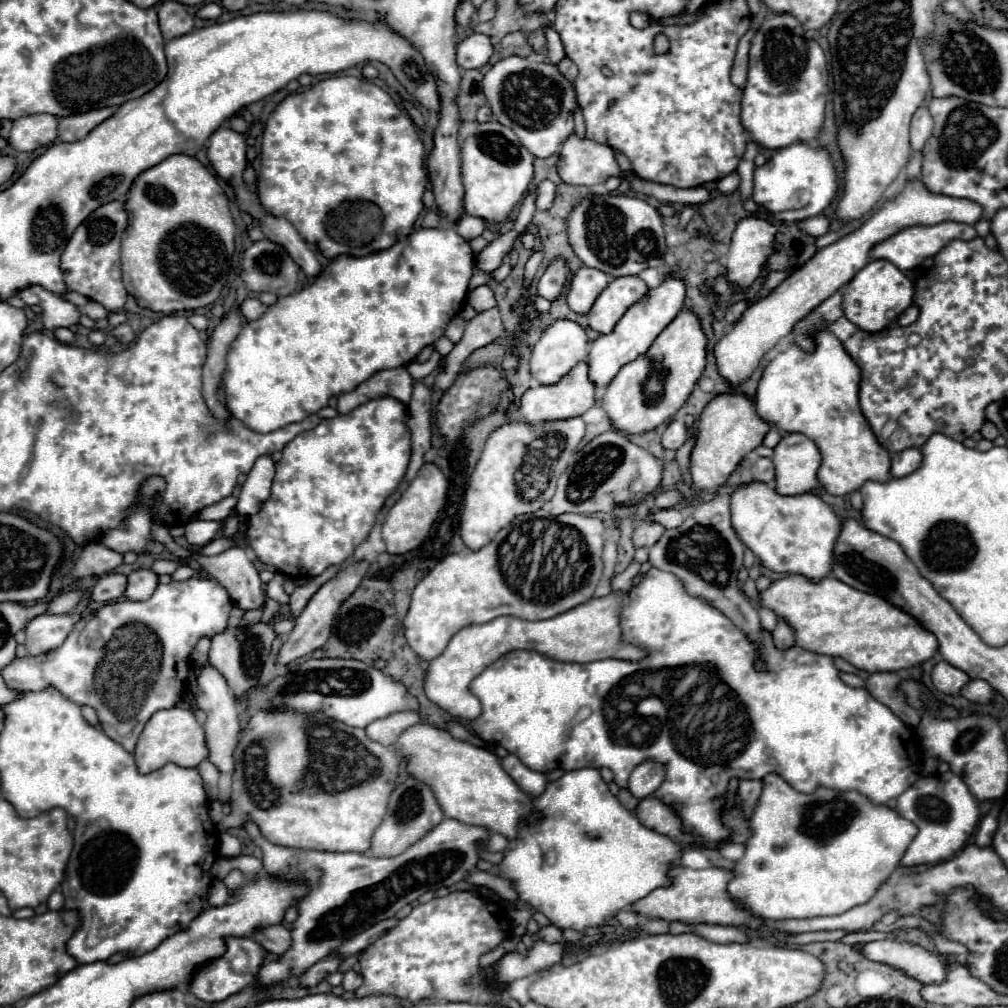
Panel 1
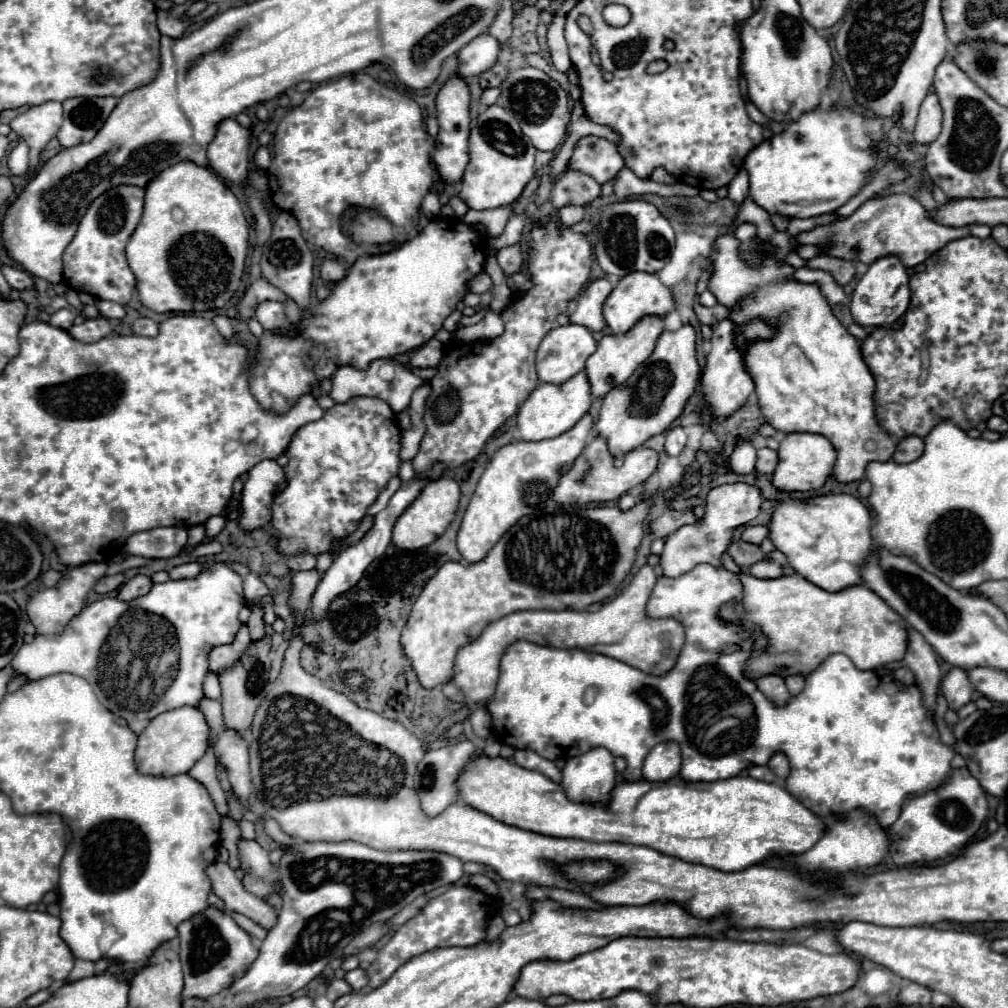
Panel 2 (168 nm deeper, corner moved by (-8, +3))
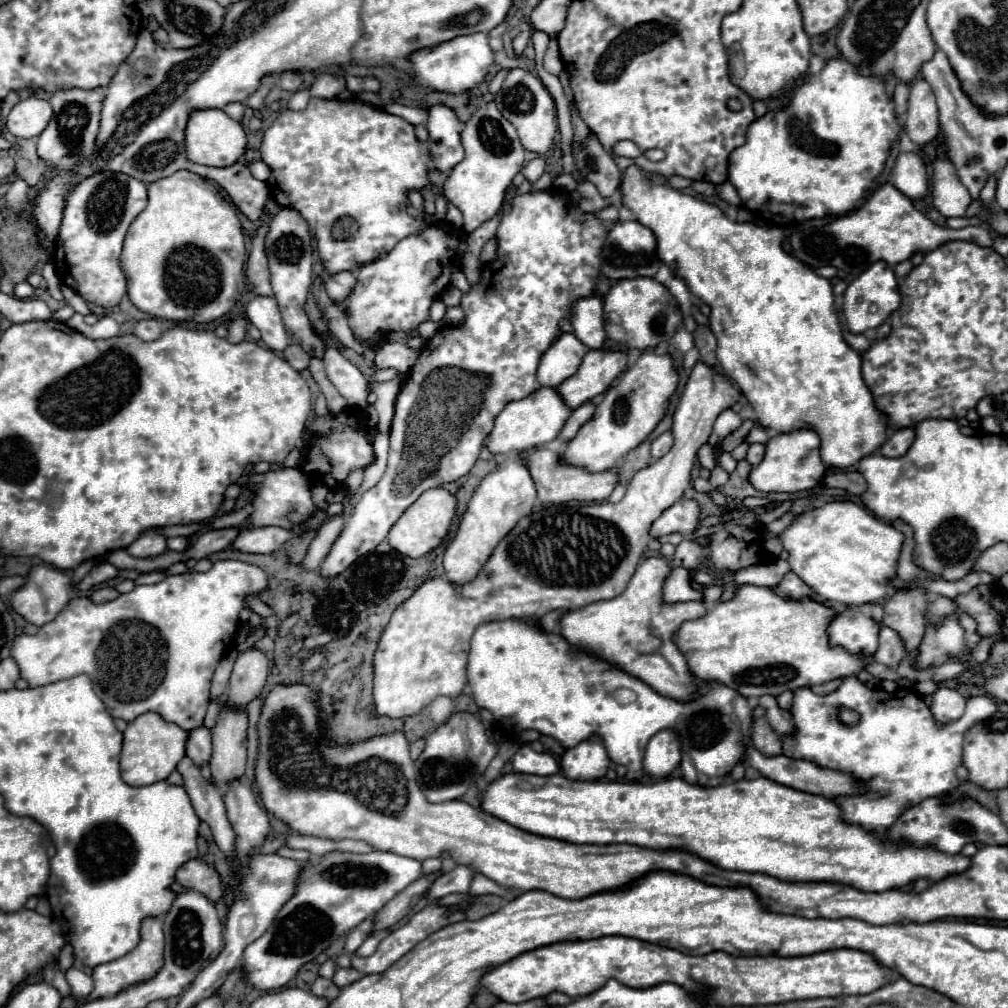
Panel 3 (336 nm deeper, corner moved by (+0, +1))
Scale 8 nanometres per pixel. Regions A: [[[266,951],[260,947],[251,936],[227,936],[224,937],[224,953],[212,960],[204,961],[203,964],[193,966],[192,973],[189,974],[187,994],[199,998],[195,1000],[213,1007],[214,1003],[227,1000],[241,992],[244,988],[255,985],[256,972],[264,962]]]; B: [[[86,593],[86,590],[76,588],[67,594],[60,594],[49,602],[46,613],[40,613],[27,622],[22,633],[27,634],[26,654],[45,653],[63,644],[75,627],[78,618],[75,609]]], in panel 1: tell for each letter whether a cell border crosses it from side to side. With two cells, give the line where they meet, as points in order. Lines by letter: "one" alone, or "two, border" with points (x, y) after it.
A: one
B: two, border (74, 612), (60, 612), (46, 613)

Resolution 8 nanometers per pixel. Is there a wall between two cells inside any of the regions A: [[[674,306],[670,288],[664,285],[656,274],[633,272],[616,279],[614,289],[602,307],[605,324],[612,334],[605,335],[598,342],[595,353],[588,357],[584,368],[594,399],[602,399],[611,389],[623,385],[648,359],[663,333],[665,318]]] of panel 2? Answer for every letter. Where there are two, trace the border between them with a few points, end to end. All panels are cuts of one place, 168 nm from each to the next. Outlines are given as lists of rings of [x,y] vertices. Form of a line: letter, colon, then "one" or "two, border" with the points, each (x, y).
A: two, border (665, 316), (645, 315), (631, 328), (624, 332), (612, 334)

